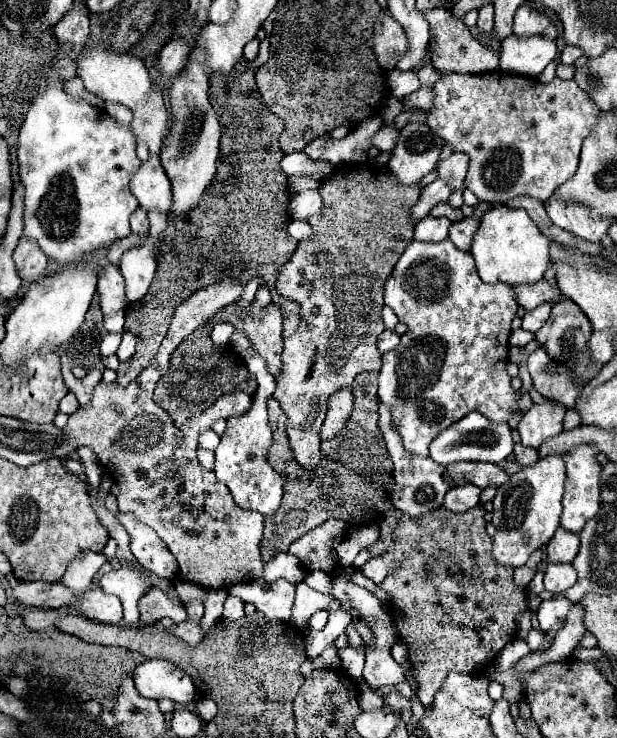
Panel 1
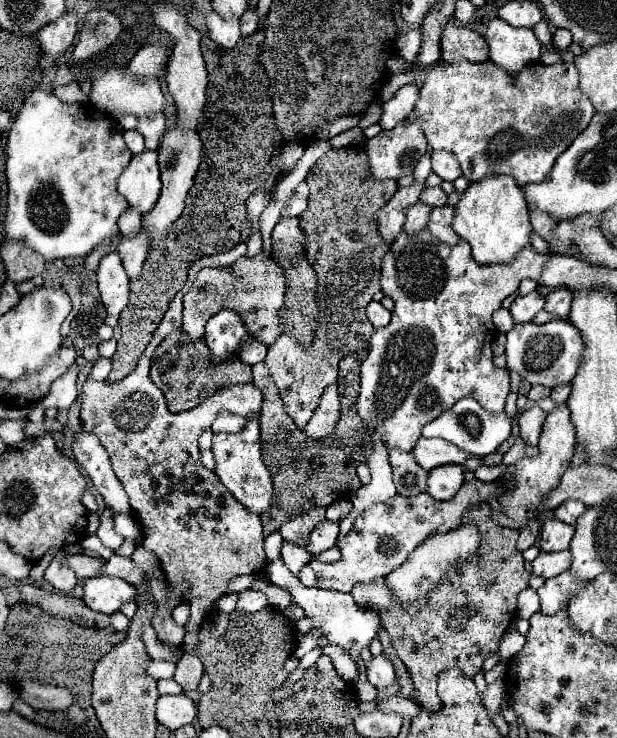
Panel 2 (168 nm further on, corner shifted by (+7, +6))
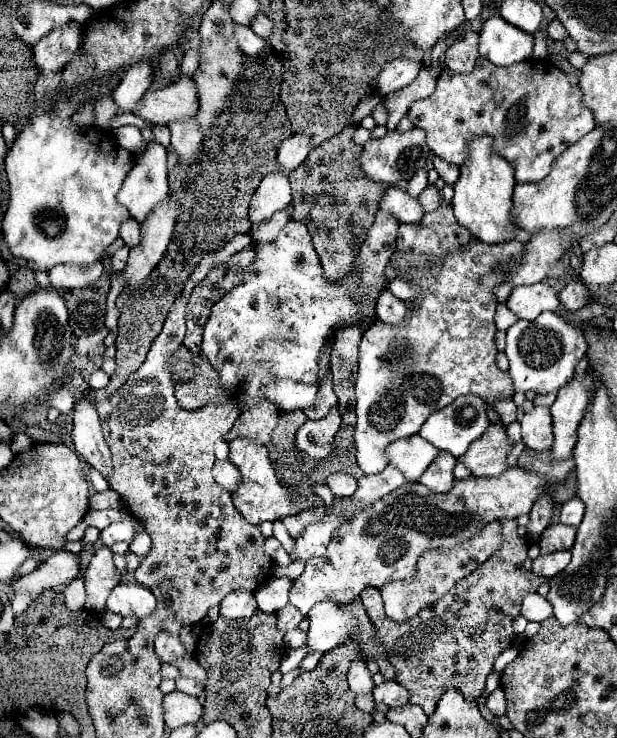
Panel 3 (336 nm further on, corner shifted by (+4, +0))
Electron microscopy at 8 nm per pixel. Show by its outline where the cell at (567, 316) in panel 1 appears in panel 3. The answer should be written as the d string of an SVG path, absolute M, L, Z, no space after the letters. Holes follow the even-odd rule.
M580 279L578 281L570 281L560 291L560 301L568 311L578 311L588 303L588 287Z

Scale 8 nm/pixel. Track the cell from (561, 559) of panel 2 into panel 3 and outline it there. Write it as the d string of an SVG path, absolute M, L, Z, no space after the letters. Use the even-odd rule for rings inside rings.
M556 551L548 555L540 555L532 561L532 573L540 577L554 577L570 563L570 551Z

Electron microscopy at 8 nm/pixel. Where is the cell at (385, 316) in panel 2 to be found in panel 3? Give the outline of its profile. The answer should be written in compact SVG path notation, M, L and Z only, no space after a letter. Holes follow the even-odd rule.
M386 287L378 301L376 301L376 317L388 325L400 325L406 315L406 303L392 295L392 291Z

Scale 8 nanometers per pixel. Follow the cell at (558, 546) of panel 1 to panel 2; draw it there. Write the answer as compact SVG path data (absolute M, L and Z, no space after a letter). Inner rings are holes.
M551 519L545 521L545 525L541 527L541 541L539 541L539 549L541 551L565 551L569 549L569 543L575 535L575 527L573 525L565 525L559 519Z

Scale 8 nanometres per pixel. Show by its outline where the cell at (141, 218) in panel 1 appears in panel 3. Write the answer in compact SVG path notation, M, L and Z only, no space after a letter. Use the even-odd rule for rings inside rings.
M132 217L126 219L122 223L122 227L120 227L120 237L124 239L124 243L128 247L136 247L138 241L140 241L140 225L138 225L138 221L132 219Z

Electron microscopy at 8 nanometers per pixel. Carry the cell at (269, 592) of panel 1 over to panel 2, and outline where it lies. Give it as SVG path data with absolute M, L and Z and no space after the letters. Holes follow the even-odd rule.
M243 591L239 593L239 603L237 603L237 609L245 611L245 613L257 613L257 611L263 611L269 607L269 601L265 597L265 593L261 591Z

